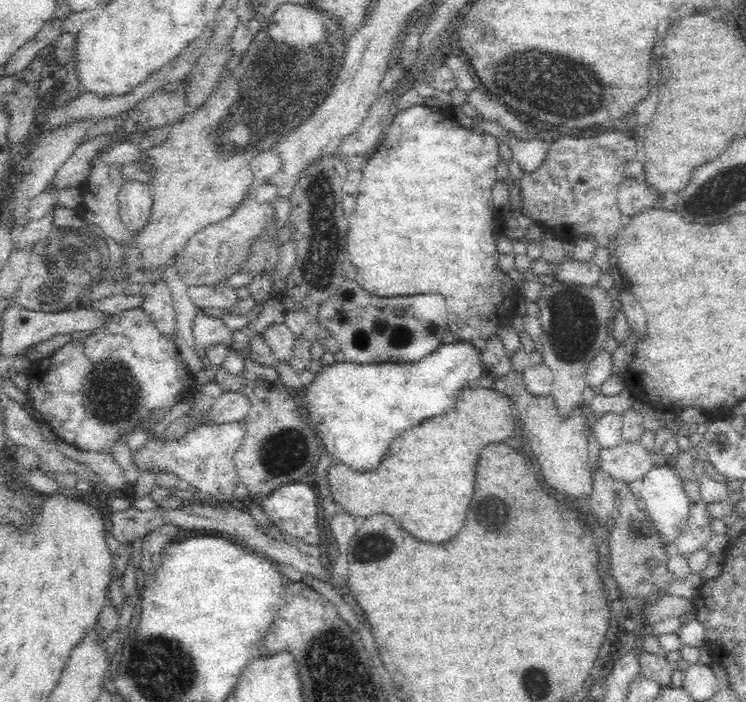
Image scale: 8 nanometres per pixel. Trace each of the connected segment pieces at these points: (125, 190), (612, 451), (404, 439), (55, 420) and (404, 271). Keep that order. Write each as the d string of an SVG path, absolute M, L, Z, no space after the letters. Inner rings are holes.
M125 180L116 196L122 223L134 232L146 224L152 208L151 185L142 180Z
M622 440L615 447L602 448L599 457L602 469L618 484L641 480L653 467L650 452L639 441Z
M469 385L458 393L454 406L446 414L434 416L398 436L376 472L364 474L344 464L332 465L327 472L331 498L338 503L339 510L358 519L388 512L424 542L448 542L464 526L476 486L480 450L490 442L516 437L518 430L512 401L505 394L492 387Z
M139 307L114 313L107 326L96 330L87 340L74 343L70 343L68 341L67 344L64 344L62 348L58 348L56 352L53 352L48 357L32 363L32 366L28 371L27 381L28 390L26 394L30 400L31 406L37 414L41 416L41 424L46 424L59 438L59 440L73 444L77 449L96 451L100 450L104 445L112 446L112 444L115 443L114 440L116 440L118 436L122 436L122 434L126 435L129 431L136 428L136 424L142 422L142 420L146 420L146 418L149 418L152 410L164 408L164 406L171 407L174 402L176 402L176 399L183 396L182 394L186 392L187 382L189 381L189 373L187 372L185 364L181 359L178 348L174 347L174 343L170 343L168 339L160 337L160 333L158 333L158 330L155 328L155 324L150 318L150 315L146 314L146 312Z
M426 103L414 104L405 110L398 110L392 122L383 132L381 141L368 159L366 167L362 170L362 184L356 196L354 214L347 215L348 231L346 243L346 263L356 268L355 281L366 292L374 296L414 296L424 292L438 292L444 296L451 319L449 332L454 332L454 341L470 343L478 352L488 343L488 340L496 337L496 328L500 322L510 316L510 310L514 308L514 300L518 295L518 287L511 281L507 273L500 272L497 268L498 252L494 238L494 204L491 188L496 182L496 166L498 154L498 141L492 135L477 133L454 124L450 118L444 118L442 112L437 112Z

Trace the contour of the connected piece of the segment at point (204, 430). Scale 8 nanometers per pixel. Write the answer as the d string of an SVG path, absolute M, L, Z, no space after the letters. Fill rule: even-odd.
M243 420L228 424L206 424L188 431L170 444L161 444L161 439L148 442L142 449L133 452L133 459L138 467L158 465L162 471L172 474L187 482L195 490L210 494L215 502L233 501L232 491L240 481L235 467L234 453L244 440L247 426Z

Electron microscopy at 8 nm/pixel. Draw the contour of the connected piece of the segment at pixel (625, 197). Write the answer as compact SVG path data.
M644 174L635 178L624 177L618 186L617 206L625 219L642 208L655 207L660 199L661 196L648 184Z

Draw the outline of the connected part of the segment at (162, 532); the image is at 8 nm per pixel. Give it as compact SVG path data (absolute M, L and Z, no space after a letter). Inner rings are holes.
M164 523L152 529L142 542L142 558L138 568L149 577L160 566L161 554L166 544L172 542L180 528L172 523Z

